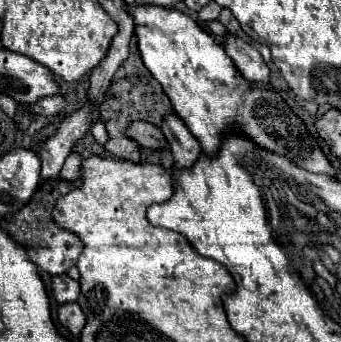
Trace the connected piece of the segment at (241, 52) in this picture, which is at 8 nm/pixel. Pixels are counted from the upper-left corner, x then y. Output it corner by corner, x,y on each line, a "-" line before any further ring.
228,35
226,39
224,39
226,53
232,57
232,61
238,67
238,71
242,73
242,77
252,81
252,83
268,83
270,69
264,63
262,55
252,45
248,45
242,39
236,39
234,35

